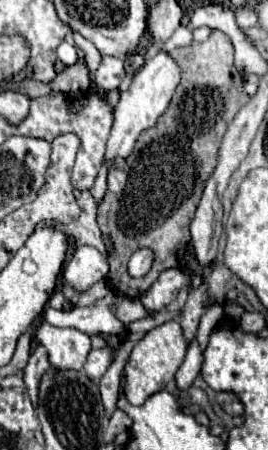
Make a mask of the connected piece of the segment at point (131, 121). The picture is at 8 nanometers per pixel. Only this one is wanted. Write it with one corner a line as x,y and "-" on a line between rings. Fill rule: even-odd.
169,59
165,65
157,67
159,71
151,71
151,73
137,73
131,87
129,87
129,103
121,103
115,107
115,121
111,127
111,135
107,141
107,159
113,161
115,157
127,157
135,145
135,139
139,137
139,133
151,125
155,125
157,117
167,109
179,79
181,79
181,71
177,67
177,63
173,59
-
141,85
141,87
139,87
-
133,101
133,103
131,103

